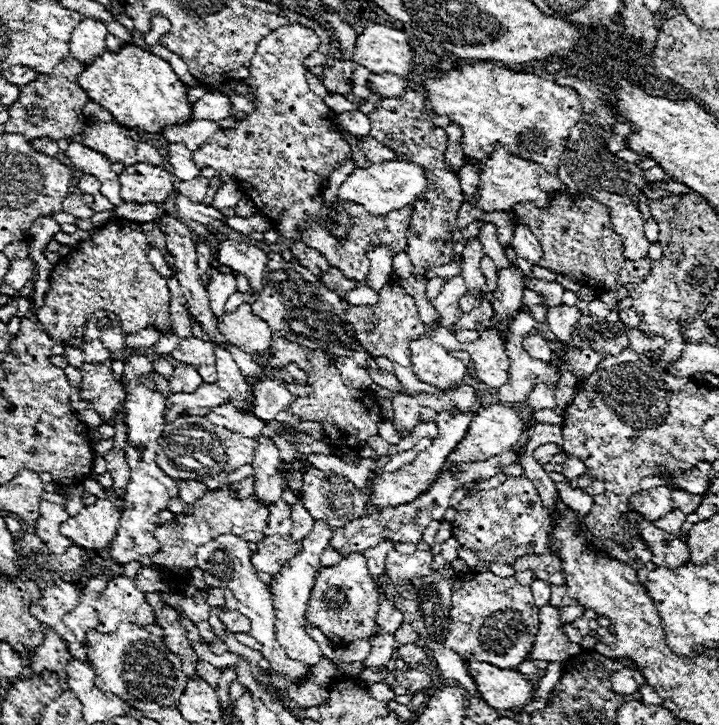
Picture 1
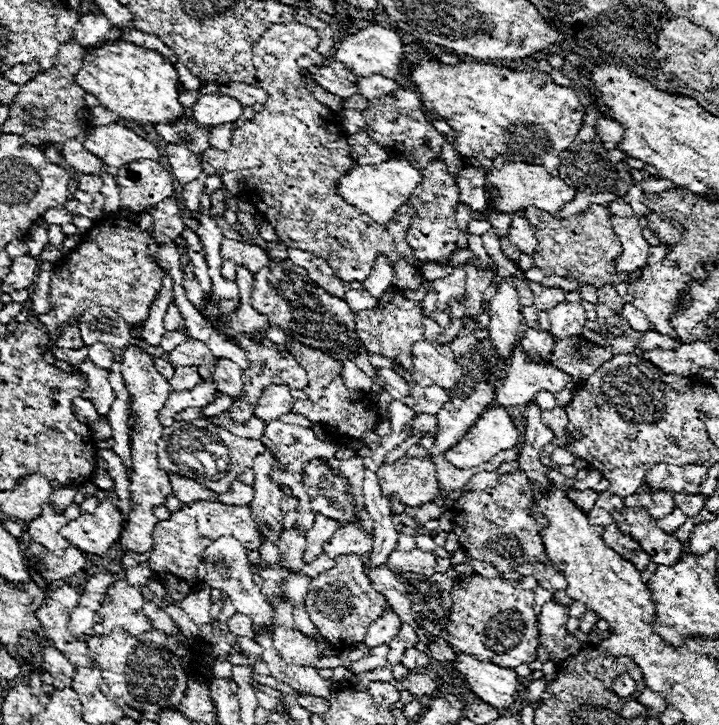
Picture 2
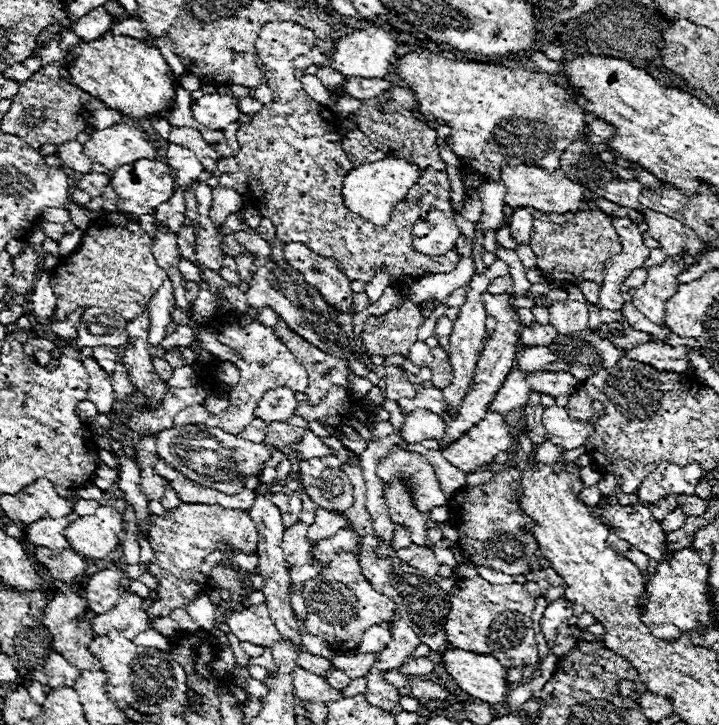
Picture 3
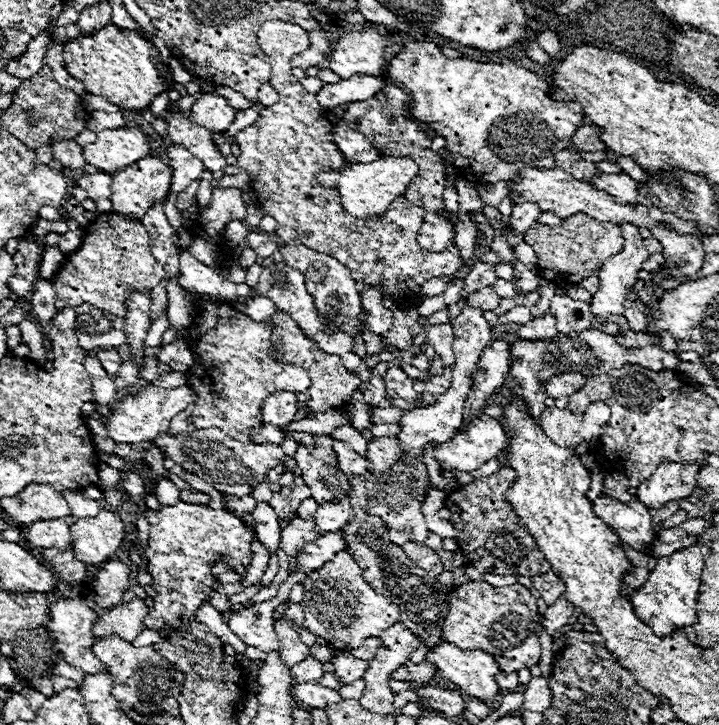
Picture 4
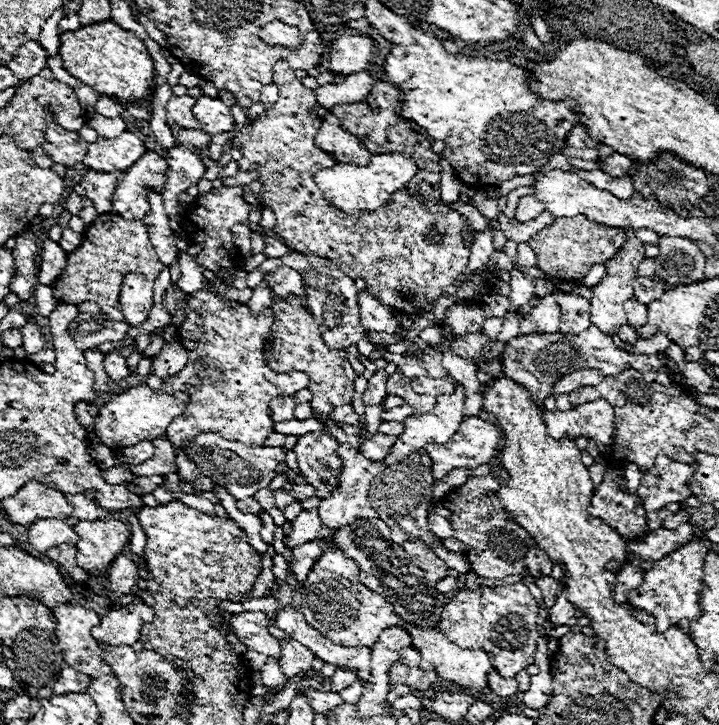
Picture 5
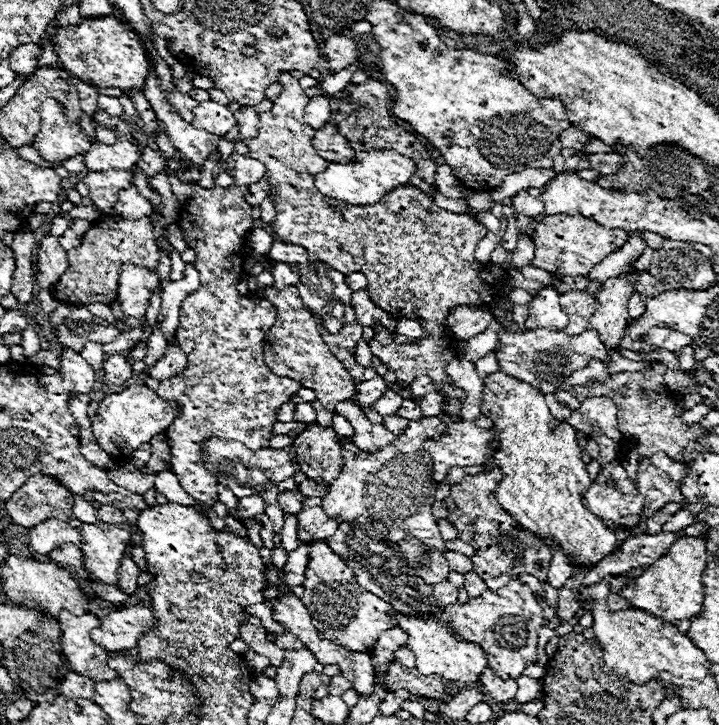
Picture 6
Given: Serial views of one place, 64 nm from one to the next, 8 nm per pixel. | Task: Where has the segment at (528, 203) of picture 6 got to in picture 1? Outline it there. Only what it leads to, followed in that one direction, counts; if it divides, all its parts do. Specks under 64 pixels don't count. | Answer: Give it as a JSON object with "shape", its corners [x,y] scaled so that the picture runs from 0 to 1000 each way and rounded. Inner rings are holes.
{"shape":[[[720,306],[715,312],[715,326],[709,331],[709,339],[715,342],[715,348],[723,356],[734,359],[740,367],[745,367],[754,359],[754,339],[751,339],[748,328],[732,312],[726,312]]]}

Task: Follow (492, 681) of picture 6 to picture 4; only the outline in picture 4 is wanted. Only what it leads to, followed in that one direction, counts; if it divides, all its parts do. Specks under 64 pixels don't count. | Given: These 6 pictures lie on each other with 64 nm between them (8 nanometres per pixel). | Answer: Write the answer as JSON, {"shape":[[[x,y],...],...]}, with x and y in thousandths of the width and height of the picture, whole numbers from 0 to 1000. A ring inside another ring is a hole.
{"shape":[[[712,927],[712,930],[693,930],[690,932],[690,938],[693,938],[693,943],[695,943],[695,949],[704,954],[704,952],[715,952],[715,949],[720,949],[720,930],[718,927]]]}

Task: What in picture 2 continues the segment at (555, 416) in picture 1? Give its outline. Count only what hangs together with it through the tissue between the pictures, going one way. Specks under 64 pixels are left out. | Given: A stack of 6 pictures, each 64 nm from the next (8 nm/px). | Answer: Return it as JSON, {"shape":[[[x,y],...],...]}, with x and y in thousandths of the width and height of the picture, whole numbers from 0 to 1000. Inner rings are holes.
{"shape":[[[773,560],[765,566],[754,566],[752,579],[759,588],[771,590],[773,615],[787,615],[787,585],[790,585],[790,574],[784,568],[784,563]]]}

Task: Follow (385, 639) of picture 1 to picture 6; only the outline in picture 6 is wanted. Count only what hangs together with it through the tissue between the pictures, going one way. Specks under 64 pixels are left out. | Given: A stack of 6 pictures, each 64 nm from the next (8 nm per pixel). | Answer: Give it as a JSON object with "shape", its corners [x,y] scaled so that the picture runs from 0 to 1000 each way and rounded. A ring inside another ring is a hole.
{"shape":[[[467,930],[459,935],[459,946],[456,946],[456,957],[462,960],[473,960],[478,952],[490,949],[490,941],[478,932],[478,930]]]}

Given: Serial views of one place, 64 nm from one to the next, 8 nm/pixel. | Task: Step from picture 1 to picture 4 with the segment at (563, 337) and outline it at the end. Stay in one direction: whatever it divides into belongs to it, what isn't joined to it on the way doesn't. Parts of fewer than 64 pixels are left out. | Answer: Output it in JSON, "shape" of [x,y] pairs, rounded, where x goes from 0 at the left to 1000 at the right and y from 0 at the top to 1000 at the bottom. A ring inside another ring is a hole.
{"shape":[[[771,408],[765,430],[773,439],[773,452],[782,461],[796,461],[796,458],[809,458],[821,452],[821,419],[796,414],[790,408]]]}

